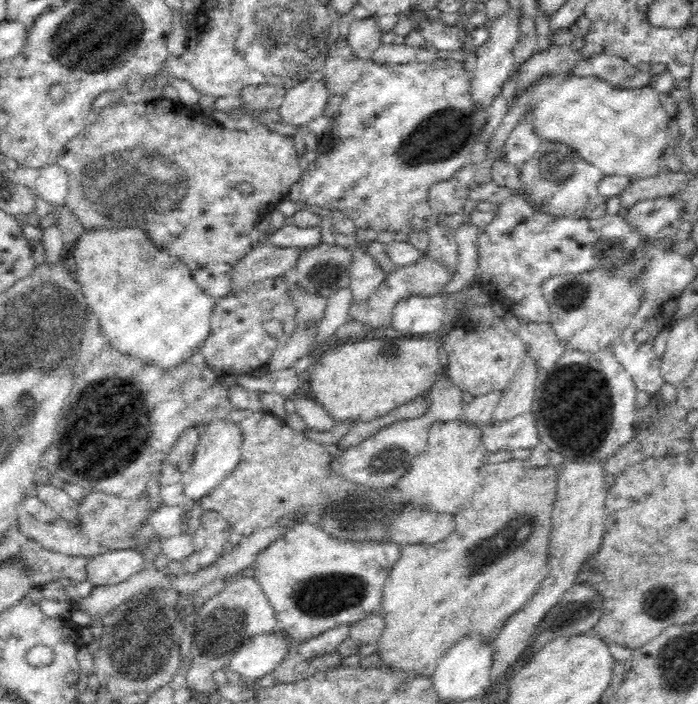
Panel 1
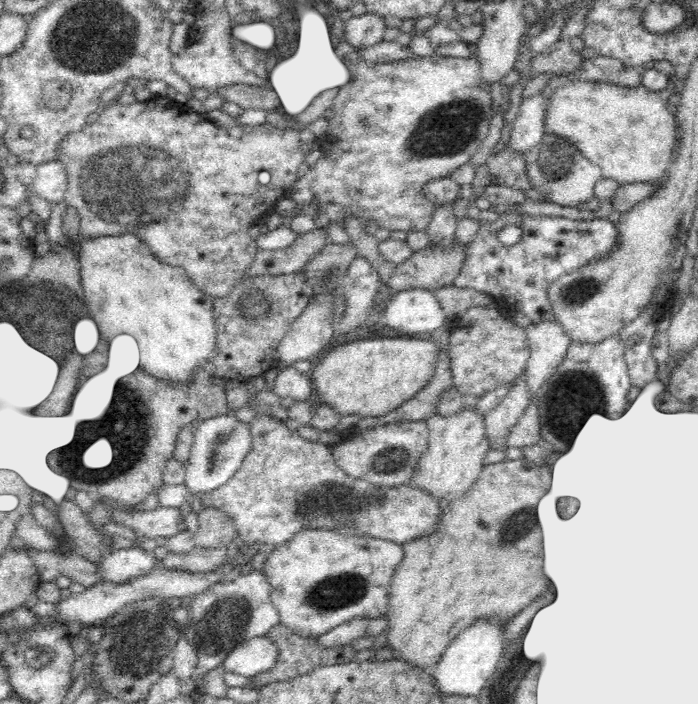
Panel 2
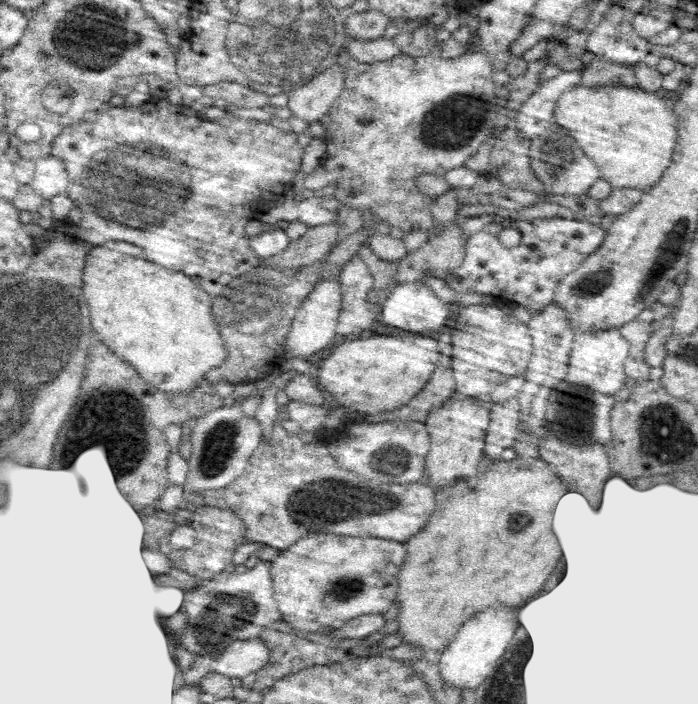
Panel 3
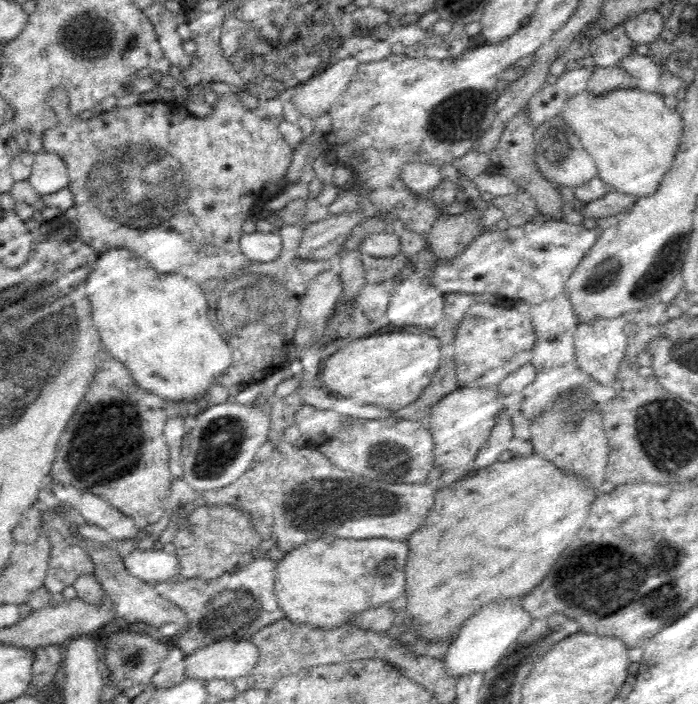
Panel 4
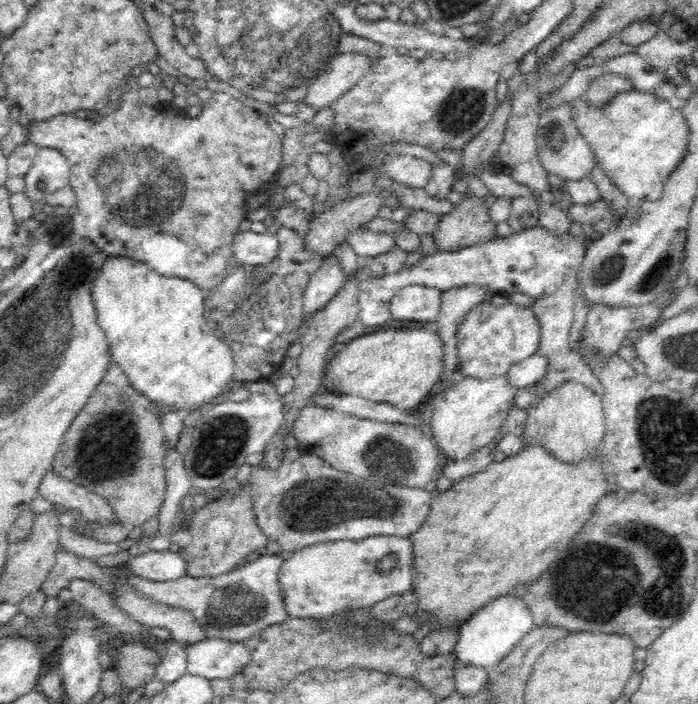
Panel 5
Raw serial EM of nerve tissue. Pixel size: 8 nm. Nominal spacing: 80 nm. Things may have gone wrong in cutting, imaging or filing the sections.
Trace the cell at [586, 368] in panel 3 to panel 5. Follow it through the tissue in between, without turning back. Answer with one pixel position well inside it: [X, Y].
[606, 326]

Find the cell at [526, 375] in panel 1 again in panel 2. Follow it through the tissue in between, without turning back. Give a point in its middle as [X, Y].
[505, 416]

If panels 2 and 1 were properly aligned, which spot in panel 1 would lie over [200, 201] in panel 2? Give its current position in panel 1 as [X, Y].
[200, 201]

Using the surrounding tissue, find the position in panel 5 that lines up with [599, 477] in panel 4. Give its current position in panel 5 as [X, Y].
[599, 477]

